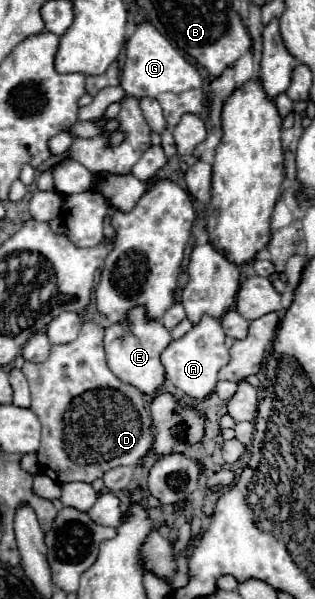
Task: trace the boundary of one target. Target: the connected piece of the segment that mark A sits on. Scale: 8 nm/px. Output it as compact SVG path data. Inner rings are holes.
M204 315L204 319L192 327L190 333L186 333L182 339L172 341L166 351L162 353L162 365L166 369L166 379L180 389L182 393L186 393L192 399L206 399L216 383L218 383L218 371L220 367L224 367L230 361L228 349L224 345L224 331L218 319L210 319L208 315Z

